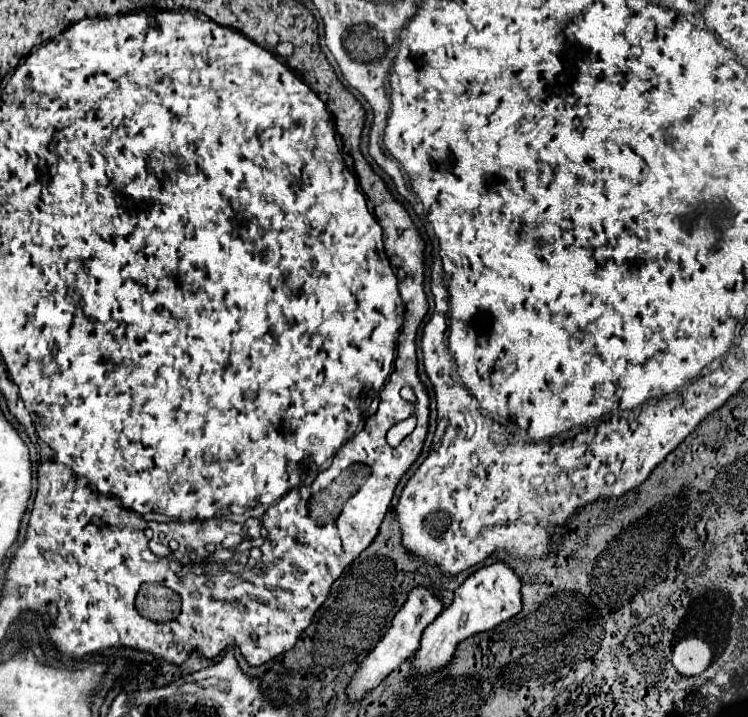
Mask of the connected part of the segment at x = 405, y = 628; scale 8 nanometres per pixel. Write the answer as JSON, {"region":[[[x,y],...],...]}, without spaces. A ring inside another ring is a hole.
{"region":[[[416,585],[416,587],[410,591],[408,601],[404,603],[404,607],[396,613],[396,617],[394,617],[390,629],[386,631],[384,639],[370,651],[370,655],[362,661],[358,673],[352,677],[352,681],[350,681],[350,685],[348,685],[348,697],[350,697],[352,701],[362,699],[362,697],[364,697],[370,689],[374,689],[390,671],[394,671],[406,657],[410,657],[410,655],[420,647],[420,637],[422,637],[424,629],[440,615],[442,607],[444,607],[444,605],[442,605],[440,597],[438,597],[434,591],[430,591],[430,589],[424,587],[424,585]]]}

